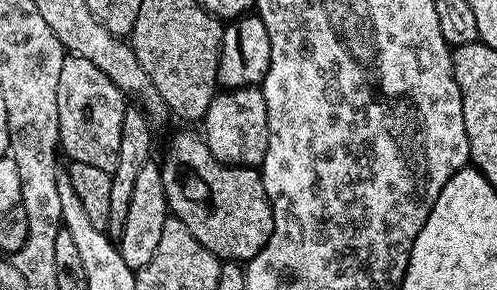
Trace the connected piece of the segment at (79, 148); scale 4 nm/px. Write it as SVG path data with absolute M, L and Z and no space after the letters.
M69 53L62 64L62 76L58 76L58 120L60 121L60 145L63 153L71 161L95 166L111 167L120 153L122 132L124 131L125 95L90 60Z

